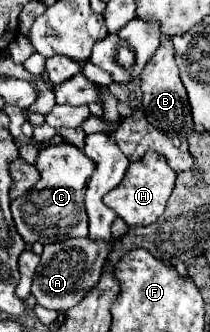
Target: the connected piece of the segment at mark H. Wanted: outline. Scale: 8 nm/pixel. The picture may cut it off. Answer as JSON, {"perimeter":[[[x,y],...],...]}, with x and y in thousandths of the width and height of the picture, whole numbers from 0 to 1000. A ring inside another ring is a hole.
{"perimeter":[[[719,455],[719,461],[690,461],[690,473],[671,485],[614,497],[586,545],[548,569],[529,569],[490,605],[605,678],[624,678],[624,684],[633,678],[719,678],[776,648],[795,599],[824,575],[824,557],[833,557],[833,515],[805,503],[805,491],[776,467]]]}

